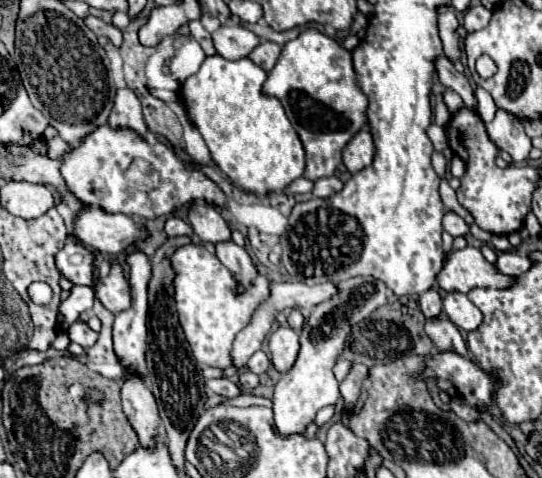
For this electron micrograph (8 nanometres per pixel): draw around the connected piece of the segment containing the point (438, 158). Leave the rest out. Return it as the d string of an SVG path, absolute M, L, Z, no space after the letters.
M434 151L431 156L431 162L433 168L435 168L435 172L441 176L441 180L445 180L445 170L447 170L449 160L441 152Z

